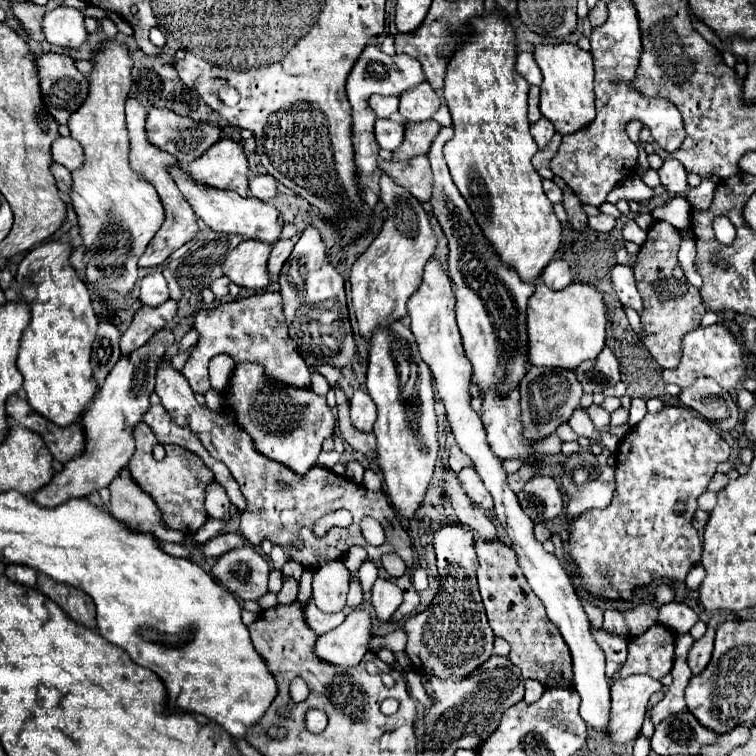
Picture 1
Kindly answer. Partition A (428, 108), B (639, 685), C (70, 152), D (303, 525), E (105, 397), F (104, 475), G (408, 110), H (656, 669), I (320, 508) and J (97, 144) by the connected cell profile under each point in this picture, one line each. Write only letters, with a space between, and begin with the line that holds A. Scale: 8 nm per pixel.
A G
B
C
D I
E F
H
J

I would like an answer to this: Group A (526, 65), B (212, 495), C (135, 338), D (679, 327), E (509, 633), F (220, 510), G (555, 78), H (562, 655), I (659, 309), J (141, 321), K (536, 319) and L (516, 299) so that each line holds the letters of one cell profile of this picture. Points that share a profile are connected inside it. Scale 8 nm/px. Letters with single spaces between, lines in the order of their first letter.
A
B F
C J
D I
E H
G
K
L

